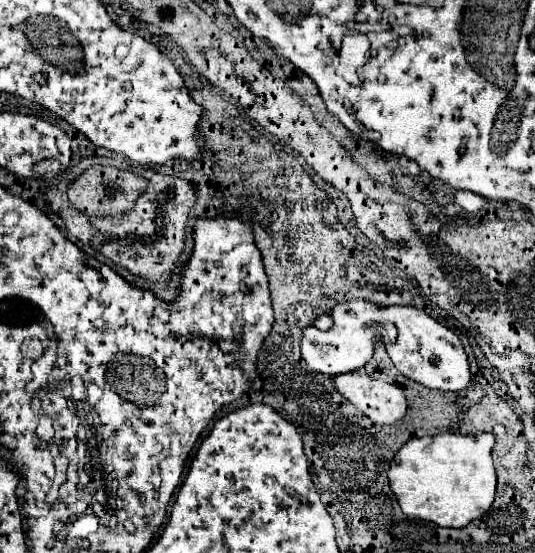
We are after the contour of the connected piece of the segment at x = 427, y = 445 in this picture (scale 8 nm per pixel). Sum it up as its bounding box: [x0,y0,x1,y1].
[388,434,498,528]

